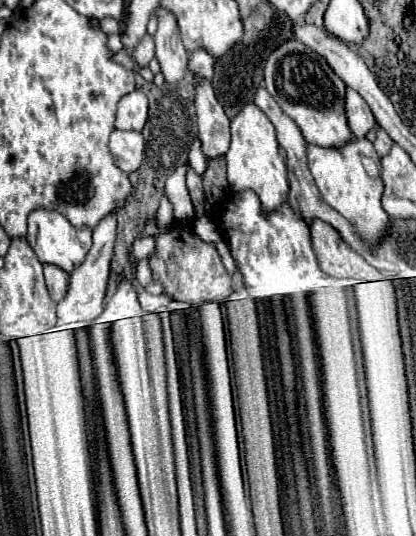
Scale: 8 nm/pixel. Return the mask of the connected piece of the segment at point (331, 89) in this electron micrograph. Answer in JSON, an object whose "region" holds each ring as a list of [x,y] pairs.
{"region":[[[289,40],[271,54],[265,64],[265,86],[281,110],[299,126],[309,144],[341,148],[353,138],[345,116],[345,82],[331,70],[323,56],[299,40]]]}

